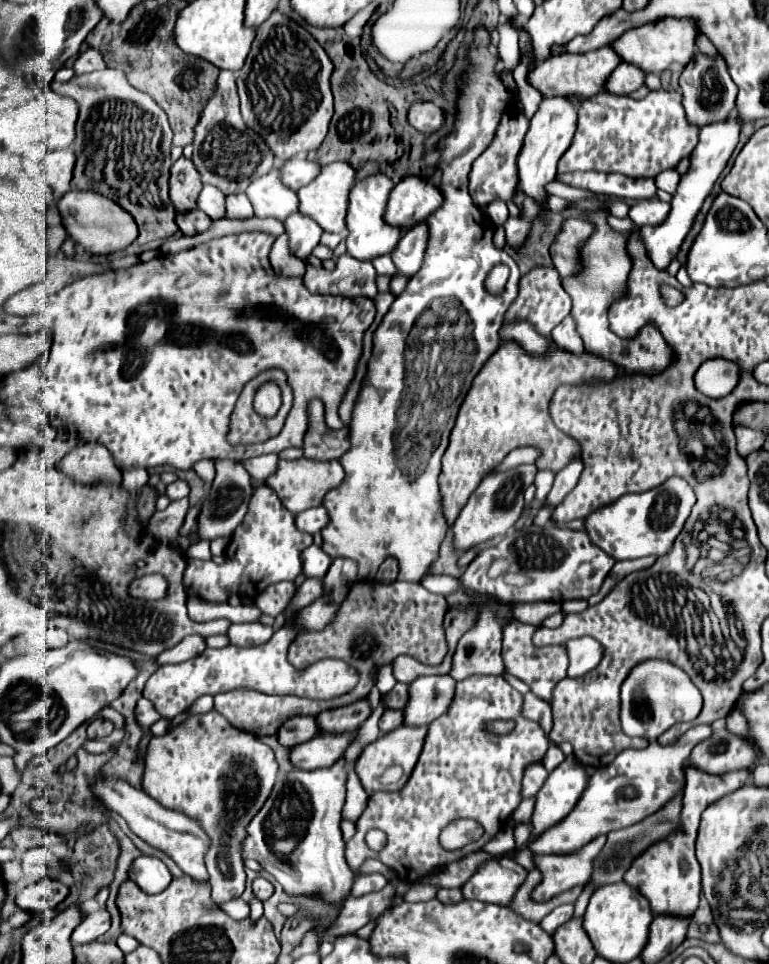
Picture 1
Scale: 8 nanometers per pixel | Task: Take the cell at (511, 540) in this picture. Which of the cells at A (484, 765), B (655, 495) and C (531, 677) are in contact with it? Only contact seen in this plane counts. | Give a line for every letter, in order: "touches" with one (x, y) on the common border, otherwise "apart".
A: touches (480, 674)
B: touches (598, 546)
C: touches (501, 645)

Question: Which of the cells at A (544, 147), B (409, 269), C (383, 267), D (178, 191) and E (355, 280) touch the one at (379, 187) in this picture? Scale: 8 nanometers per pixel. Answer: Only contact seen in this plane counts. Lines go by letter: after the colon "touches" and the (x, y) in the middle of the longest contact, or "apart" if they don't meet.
A: apart
B: touches (396, 244)
C: touches (380, 256)
D: apart
E: touches (358, 258)

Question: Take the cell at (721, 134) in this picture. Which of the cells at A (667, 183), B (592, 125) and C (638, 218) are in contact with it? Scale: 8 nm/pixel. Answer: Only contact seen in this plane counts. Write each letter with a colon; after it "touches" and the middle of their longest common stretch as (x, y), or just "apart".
A: touches (678, 185)
B: touches (696, 143)
C: touches (661, 222)

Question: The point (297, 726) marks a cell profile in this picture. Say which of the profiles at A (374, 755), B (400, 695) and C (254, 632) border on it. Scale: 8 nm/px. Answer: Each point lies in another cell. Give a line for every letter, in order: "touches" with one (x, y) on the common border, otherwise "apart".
A: apart
B: apart
C: apart

